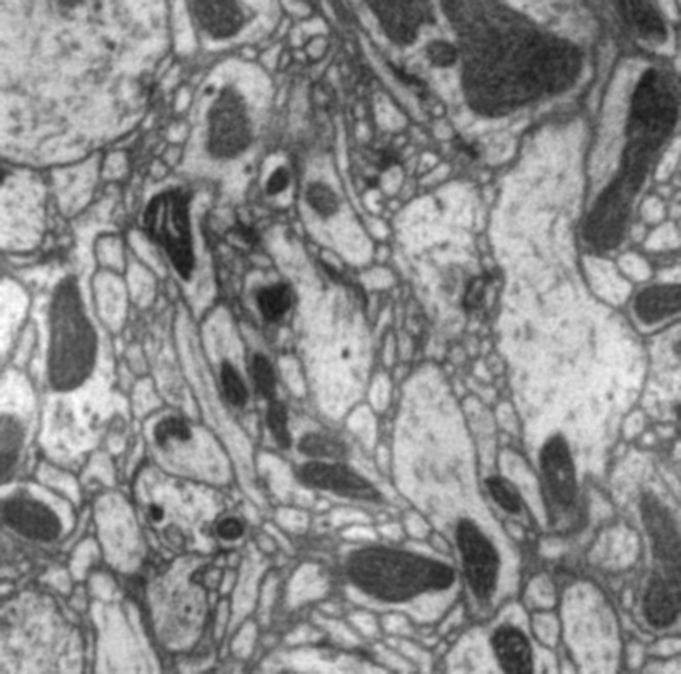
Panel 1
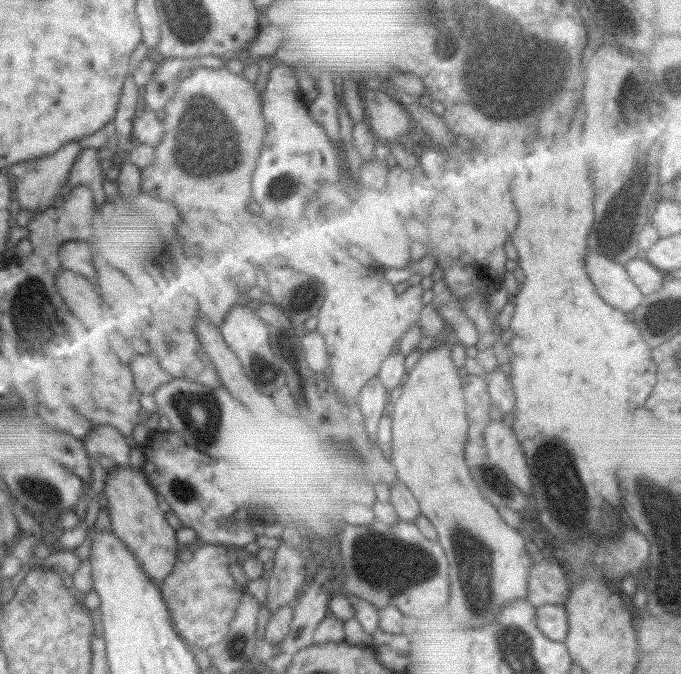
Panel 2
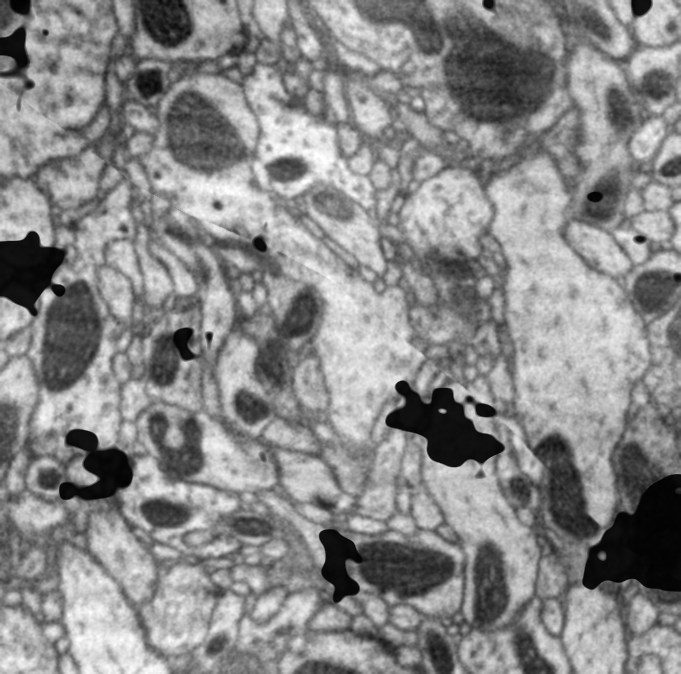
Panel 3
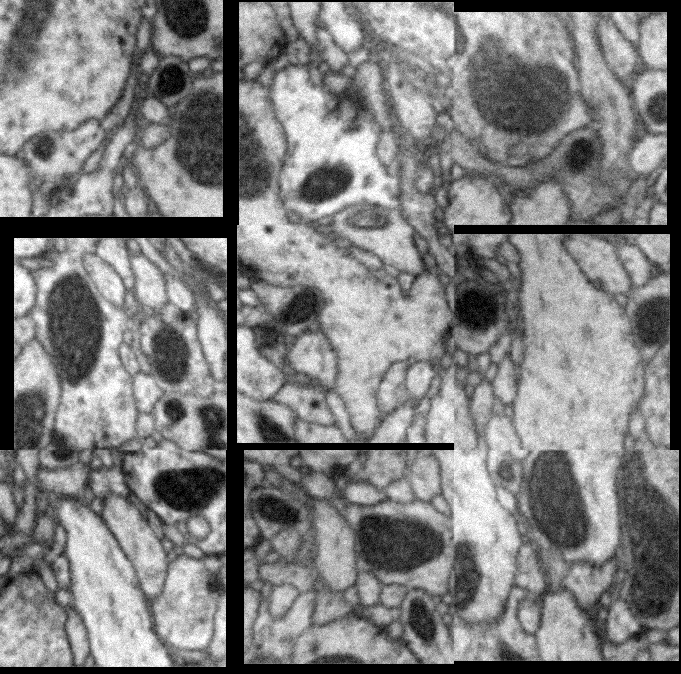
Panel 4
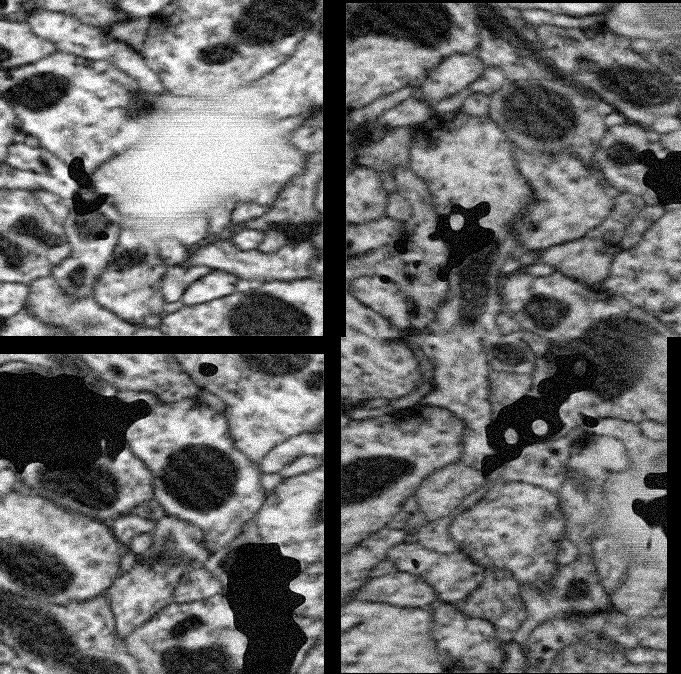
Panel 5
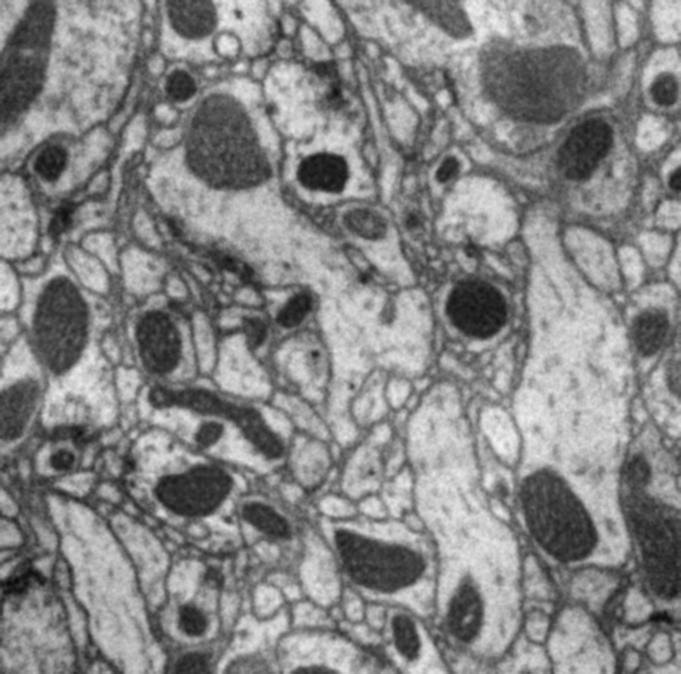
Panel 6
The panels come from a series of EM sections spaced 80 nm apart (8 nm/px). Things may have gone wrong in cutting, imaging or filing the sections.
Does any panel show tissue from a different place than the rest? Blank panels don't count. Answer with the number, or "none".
5

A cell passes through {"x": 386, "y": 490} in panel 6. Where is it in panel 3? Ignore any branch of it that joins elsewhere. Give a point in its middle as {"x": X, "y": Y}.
{"x": 427, "y": 514}

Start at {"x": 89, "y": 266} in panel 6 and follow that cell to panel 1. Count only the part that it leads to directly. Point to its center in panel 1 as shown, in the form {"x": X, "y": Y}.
{"x": 111, "y": 297}

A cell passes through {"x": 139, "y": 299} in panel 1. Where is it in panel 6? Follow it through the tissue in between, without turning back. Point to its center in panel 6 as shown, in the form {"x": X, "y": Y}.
{"x": 142, "y": 271}

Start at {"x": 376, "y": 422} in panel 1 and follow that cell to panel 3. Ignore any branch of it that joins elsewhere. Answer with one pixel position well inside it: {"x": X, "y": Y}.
{"x": 377, "y": 503}

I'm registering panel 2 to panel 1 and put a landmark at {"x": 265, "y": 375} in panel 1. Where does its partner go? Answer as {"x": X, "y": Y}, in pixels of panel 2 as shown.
{"x": 291, "y": 351}

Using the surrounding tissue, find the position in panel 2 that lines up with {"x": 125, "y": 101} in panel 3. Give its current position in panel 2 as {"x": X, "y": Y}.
{"x": 137, "y": 104}

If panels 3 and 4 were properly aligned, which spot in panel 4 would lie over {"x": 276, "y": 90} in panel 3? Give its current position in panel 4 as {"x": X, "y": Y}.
{"x": 310, "y": 94}

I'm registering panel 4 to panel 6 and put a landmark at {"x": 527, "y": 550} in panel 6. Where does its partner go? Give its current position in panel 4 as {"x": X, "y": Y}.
{"x": 523, "y": 536}

